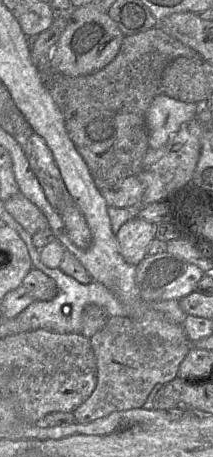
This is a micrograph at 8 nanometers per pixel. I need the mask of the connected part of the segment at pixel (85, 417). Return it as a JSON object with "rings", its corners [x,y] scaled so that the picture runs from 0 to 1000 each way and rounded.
{"rings":[[[601,691],[516,694],[502,709],[418,744],[451,783],[455,838],[423,869],[343,899],[371,928],[423,926],[549,899],[667,893],[732,840],[775,840],[831,825],[840,801],[897,764],[883,740],[864,746],[784,746],[695,733]]]}

